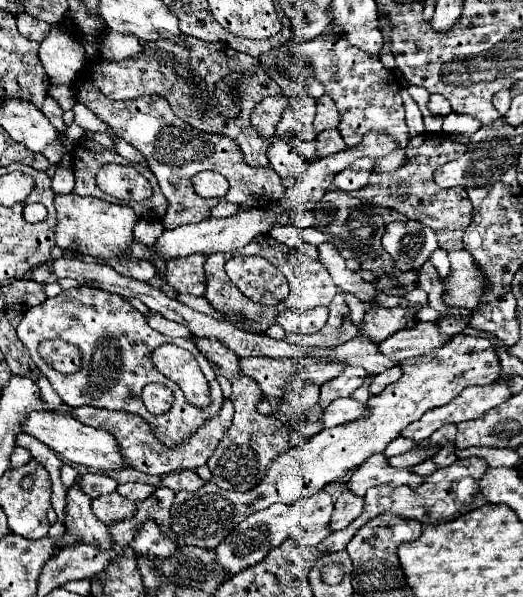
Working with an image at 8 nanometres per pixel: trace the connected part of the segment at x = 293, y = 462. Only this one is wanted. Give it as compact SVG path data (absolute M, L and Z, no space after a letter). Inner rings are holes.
M454 337L444 349L428 357L416 357L402 361L402 377L394 385L386 387L380 395L370 397L368 413L354 423L324 429L300 447L292 447L278 455L268 465L266 477L250 491L224 491L216 483L208 481L204 489L194 493L178 491L170 507L170 527L186 543L196 547L214 549L224 537L248 515L266 509L274 503L296 503L312 497L328 483L338 483L342 477L360 467L372 453L384 453L388 443L400 437L402 429L418 421L426 411L450 403L470 385L488 385L500 377L500 359L490 339L482 337Z

